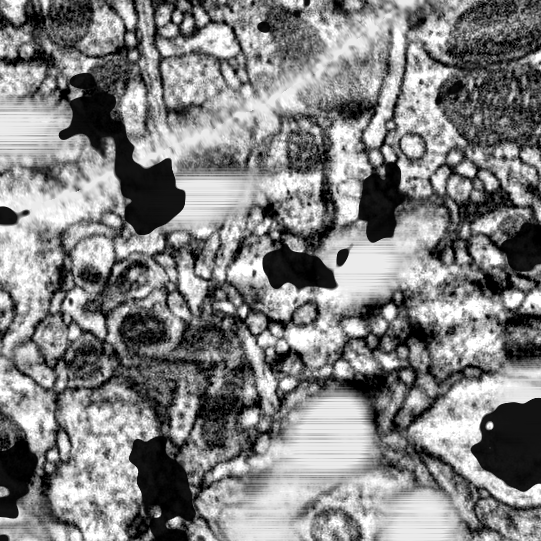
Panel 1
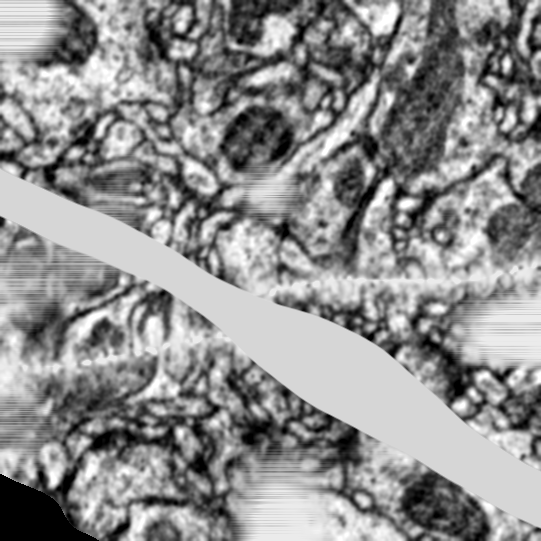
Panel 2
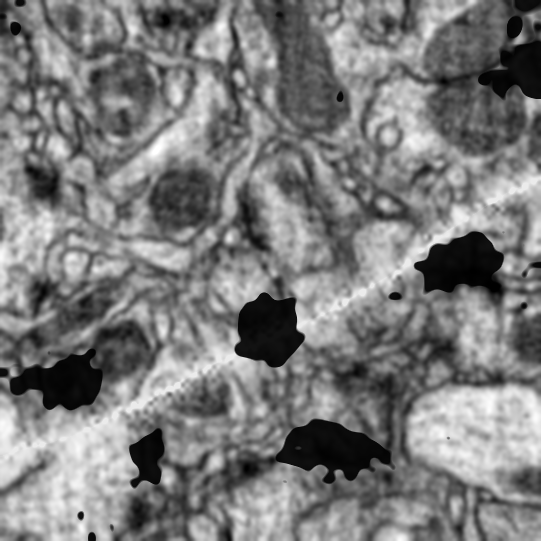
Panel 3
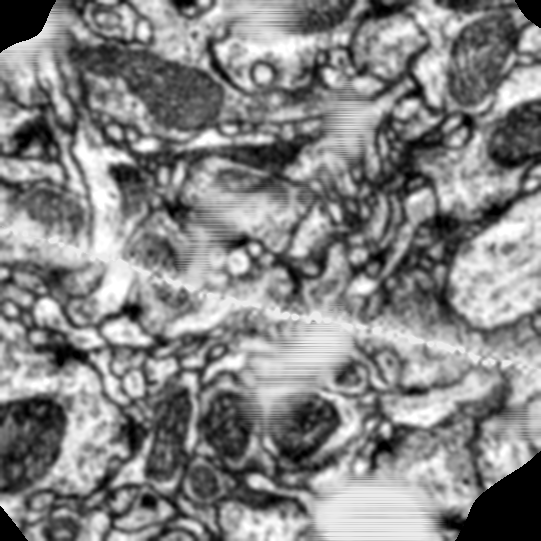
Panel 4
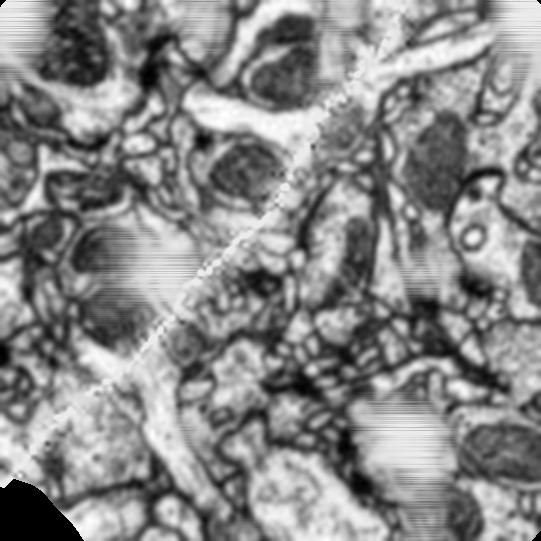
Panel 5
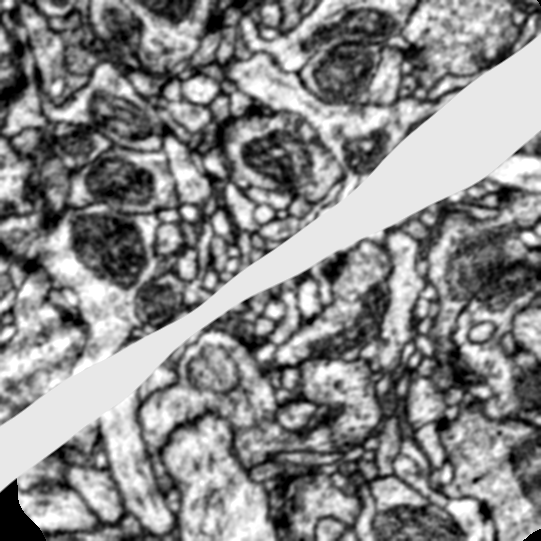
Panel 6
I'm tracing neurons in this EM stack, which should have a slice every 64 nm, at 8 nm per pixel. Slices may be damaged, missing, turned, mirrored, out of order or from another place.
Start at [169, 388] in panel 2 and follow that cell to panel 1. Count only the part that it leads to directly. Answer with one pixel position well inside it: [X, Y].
[251, 418]

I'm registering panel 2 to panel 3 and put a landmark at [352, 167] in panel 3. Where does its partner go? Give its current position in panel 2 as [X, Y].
[406, 221]

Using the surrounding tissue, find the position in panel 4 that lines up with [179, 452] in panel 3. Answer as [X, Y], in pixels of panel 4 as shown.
[329, 482]

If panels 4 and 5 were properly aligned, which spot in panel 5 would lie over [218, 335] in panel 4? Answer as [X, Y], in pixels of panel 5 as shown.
[195, 224]

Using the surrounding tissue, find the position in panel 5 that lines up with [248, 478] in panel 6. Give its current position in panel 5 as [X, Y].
[303, 447]

